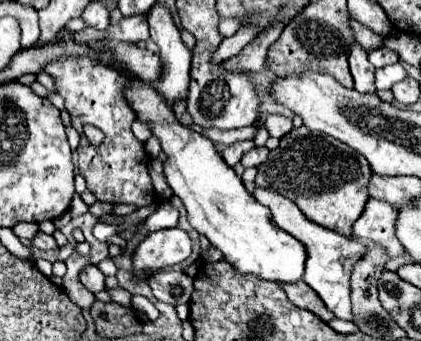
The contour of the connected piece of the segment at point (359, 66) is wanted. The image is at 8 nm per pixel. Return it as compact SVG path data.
M354 43L348 61L354 77L354 89L360 93L374 93L374 65L368 61L368 51L360 43Z

